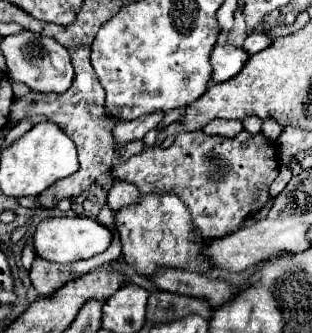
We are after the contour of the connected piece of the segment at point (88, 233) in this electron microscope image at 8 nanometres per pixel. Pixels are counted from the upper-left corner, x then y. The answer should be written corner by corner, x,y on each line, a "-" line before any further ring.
73,216
73,218
47,218
43,220
33,234
33,248
35,254
43,260
49,262
59,262
59,264
69,264
69,262
77,262
77,260
87,260
95,254
101,254
103,250
107,250
107,246
111,244
111,232
101,226
97,220
87,218
87,216

